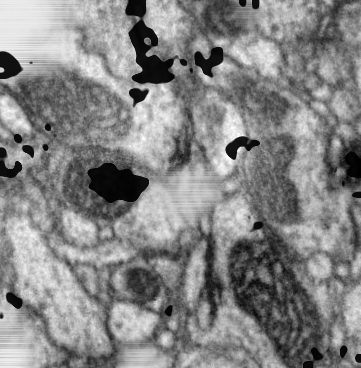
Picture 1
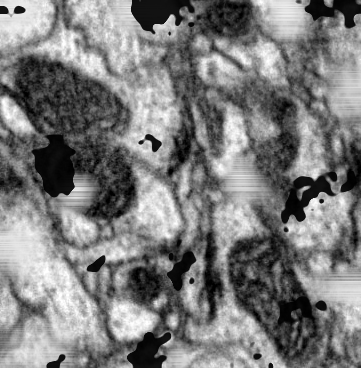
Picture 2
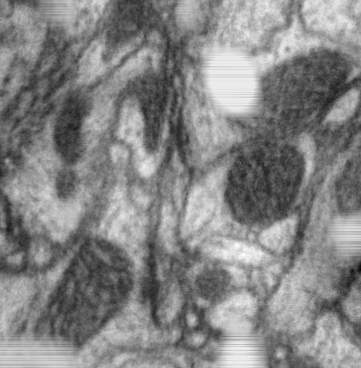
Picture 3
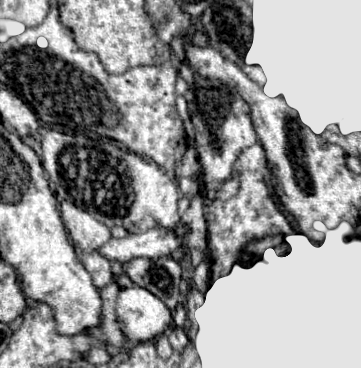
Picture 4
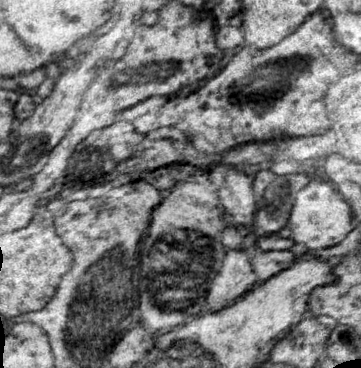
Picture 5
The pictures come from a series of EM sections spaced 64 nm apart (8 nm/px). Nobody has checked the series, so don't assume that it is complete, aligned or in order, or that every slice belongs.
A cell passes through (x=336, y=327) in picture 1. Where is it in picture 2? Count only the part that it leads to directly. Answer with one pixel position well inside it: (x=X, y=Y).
(x=337, y=346)

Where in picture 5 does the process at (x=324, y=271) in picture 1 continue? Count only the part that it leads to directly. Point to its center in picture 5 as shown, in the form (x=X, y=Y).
(x=228, y=38)

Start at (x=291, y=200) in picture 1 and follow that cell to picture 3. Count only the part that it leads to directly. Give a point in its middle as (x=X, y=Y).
(x=60, y=164)

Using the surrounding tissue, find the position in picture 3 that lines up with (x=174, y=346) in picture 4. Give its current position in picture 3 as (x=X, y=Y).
(x=199, y=345)

